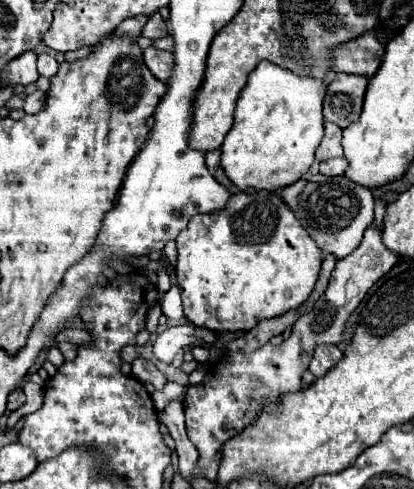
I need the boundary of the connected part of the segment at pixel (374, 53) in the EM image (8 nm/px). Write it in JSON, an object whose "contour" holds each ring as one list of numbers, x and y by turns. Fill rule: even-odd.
{"contour":[[367,32,339,46,333,52,335,52,335,64,333,64,335,72,361,74,371,78,381,66,381,56,385,56,385,44,377,40,375,32]]}

